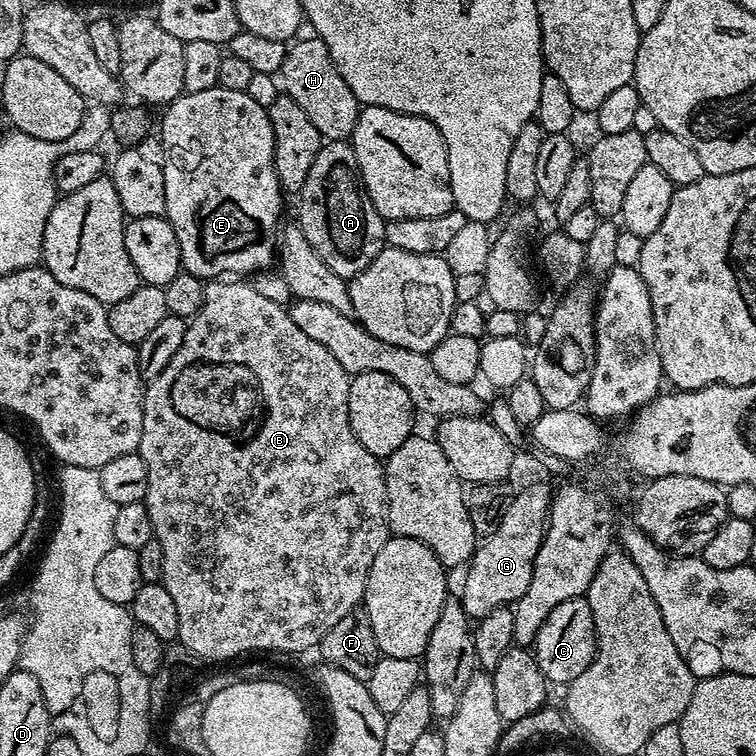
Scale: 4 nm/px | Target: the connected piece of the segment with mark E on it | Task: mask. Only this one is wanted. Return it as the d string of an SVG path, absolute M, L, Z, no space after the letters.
M219 86L211 88L210 90L198 90L197 92L184 92L179 98L172 101L171 104L167 105L163 109L164 121L159 121L158 132L160 128L160 148L164 151L164 156L162 155L162 167L164 169L164 181L166 182L166 210L164 211L164 216L170 222L170 226L174 226L174 238L178 238L178 246L180 247L180 262L183 271L194 274L202 281L215 280L217 277L214 275L214 270L218 268L218 254L226 254L230 250L230 246L236 246L236 244L244 244L248 242L252 236L254 236L254 224L256 224L256 218L262 222L262 212L266 214L268 208L279 208L278 200L286 200L285 193L282 191L279 182L276 180L276 171L274 170L274 130L270 126L270 118L268 117L268 110L258 105L254 102L254 99L250 98L250 94L247 92L239 92L238 90L226 90Z

